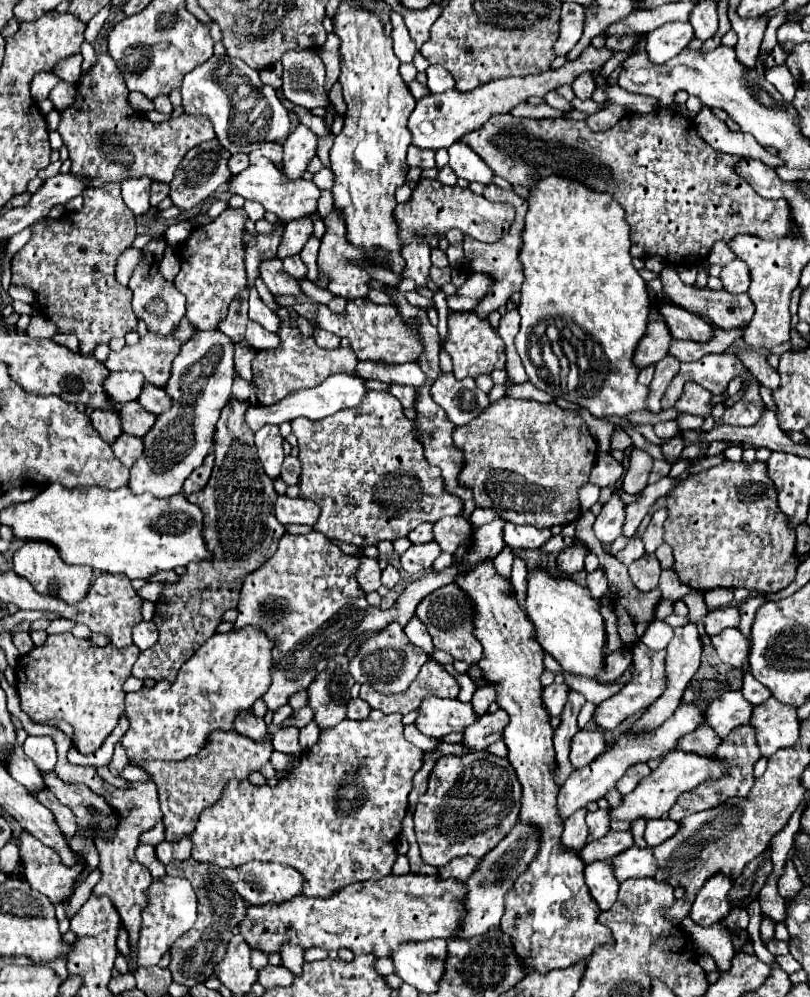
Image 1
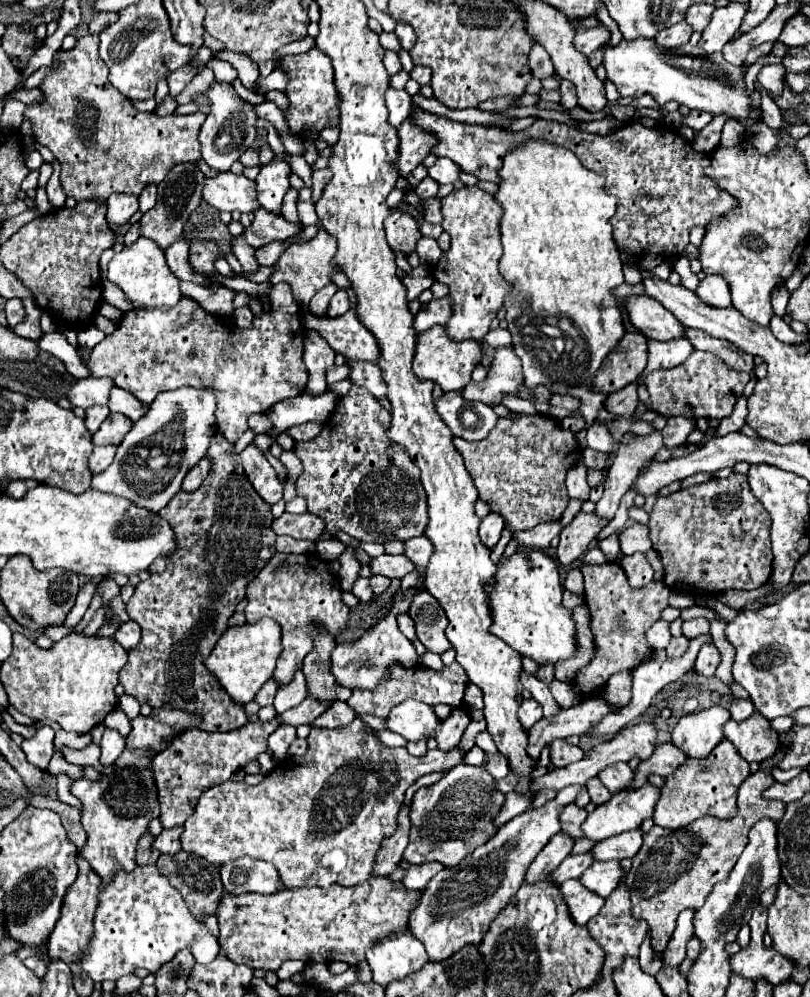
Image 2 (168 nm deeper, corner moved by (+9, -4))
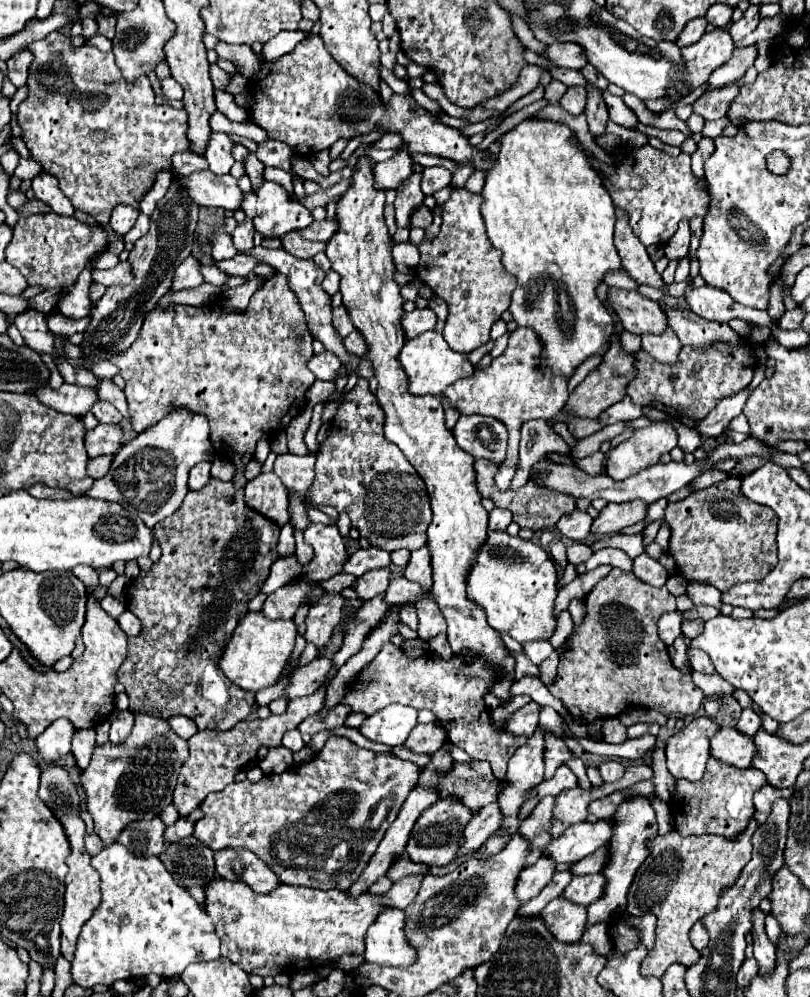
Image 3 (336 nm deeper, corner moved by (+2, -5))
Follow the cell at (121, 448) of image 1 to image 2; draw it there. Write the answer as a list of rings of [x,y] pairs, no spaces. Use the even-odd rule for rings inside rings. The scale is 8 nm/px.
[[[113,445],[95,447],[93,453],[91,453],[91,457],[89,457],[89,471],[93,471],[93,475],[105,471],[113,463],[115,451],[117,451],[117,447],[113,447]]]

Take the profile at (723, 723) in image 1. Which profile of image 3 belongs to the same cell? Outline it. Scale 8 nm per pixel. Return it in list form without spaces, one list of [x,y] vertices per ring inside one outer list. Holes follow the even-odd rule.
[[[694,718],[666,742],[668,770],[674,778],[700,780],[710,758],[710,738],[720,730],[712,718]]]

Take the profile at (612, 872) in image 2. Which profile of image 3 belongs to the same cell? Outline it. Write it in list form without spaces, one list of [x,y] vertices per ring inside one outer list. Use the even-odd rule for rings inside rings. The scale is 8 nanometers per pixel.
[[[602,872],[584,874],[584,876],[574,876],[562,896],[568,896],[568,900],[578,904],[592,904],[600,900],[604,888],[606,888],[606,876]]]

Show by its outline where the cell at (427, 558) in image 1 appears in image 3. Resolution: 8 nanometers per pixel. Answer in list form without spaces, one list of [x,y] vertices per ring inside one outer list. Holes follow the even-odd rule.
[[[374,568],[372,572],[360,576],[354,584],[358,598],[360,600],[372,600],[374,596],[382,594],[384,588],[388,588],[388,580],[390,580],[390,568]]]

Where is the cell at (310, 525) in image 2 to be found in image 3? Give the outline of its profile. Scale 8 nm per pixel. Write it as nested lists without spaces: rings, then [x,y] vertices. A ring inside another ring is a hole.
[[[310,524],[304,530],[304,542],[314,548],[314,560],[308,566],[304,566],[304,572],[302,572],[304,580],[328,580],[340,572],[340,564],[348,558],[348,552],[346,552],[344,540],[334,524]]]

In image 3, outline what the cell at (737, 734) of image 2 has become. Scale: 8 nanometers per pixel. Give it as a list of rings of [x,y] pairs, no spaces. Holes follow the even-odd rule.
[[[720,728],[720,732],[712,738],[712,756],[736,768],[748,768],[756,754],[758,748],[754,740],[736,728]]]

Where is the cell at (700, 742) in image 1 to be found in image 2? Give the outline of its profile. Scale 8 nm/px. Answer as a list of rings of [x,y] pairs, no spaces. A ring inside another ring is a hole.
[[[665,743],[661,747],[657,747],[657,751],[653,751],[653,755],[645,761],[639,763],[639,767],[635,769],[635,777],[633,783],[627,789],[637,789],[643,787],[651,775],[659,775],[659,777],[669,777],[673,775],[673,771],[685,761],[685,753],[679,751],[673,743]]]

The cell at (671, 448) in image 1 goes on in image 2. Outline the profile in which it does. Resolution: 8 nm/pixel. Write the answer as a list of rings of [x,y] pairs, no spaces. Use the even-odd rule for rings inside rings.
[[[669,417],[663,433],[663,441],[667,449],[675,449],[685,443],[687,435],[697,427],[695,419],[685,419],[685,417]]]

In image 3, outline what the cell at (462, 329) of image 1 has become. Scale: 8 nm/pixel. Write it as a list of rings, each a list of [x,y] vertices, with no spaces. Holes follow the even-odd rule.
[[[436,330],[424,332],[424,334],[408,340],[404,344],[404,348],[400,350],[400,362],[410,378],[410,392],[416,396],[424,396],[424,394],[442,396],[444,390],[448,386],[452,386],[458,378],[468,378],[474,374],[474,364],[468,360],[468,354],[452,350],[446,344],[444,336],[438,334]]]

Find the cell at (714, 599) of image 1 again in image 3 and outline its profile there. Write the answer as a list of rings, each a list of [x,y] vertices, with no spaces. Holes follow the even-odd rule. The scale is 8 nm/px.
[[[690,650],[690,662],[692,662],[692,668],[698,670],[698,672],[704,672],[704,674],[714,674],[714,664],[710,660],[710,656],[706,652],[700,652],[700,650]]]

